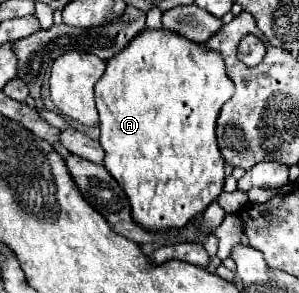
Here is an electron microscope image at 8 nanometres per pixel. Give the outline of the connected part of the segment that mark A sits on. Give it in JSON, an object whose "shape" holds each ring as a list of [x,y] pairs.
{"shape":[[[144,29],[138,37],[134,37],[134,41],[130,41],[130,45],[126,45],[126,49],[122,49],[122,53],[116,53],[108,61],[104,75],[96,83],[96,107],[100,113],[100,145],[106,151],[104,167],[110,171],[110,175],[116,177],[120,187],[126,191],[126,195],[130,199],[130,207],[132,207],[132,217],[136,219],[136,223],[140,223],[142,227],[146,227],[150,231],[180,229],[190,219],[200,215],[214,199],[218,199],[218,195],[222,193],[222,187],[224,187],[224,161],[222,161],[222,155],[216,145],[216,119],[218,119],[220,107],[232,95],[234,95],[234,83],[226,75],[222,55],[218,51],[206,49],[204,43],[194,43],[194,41],[186,39],[184,35],[168,31],[168,29]]]}

